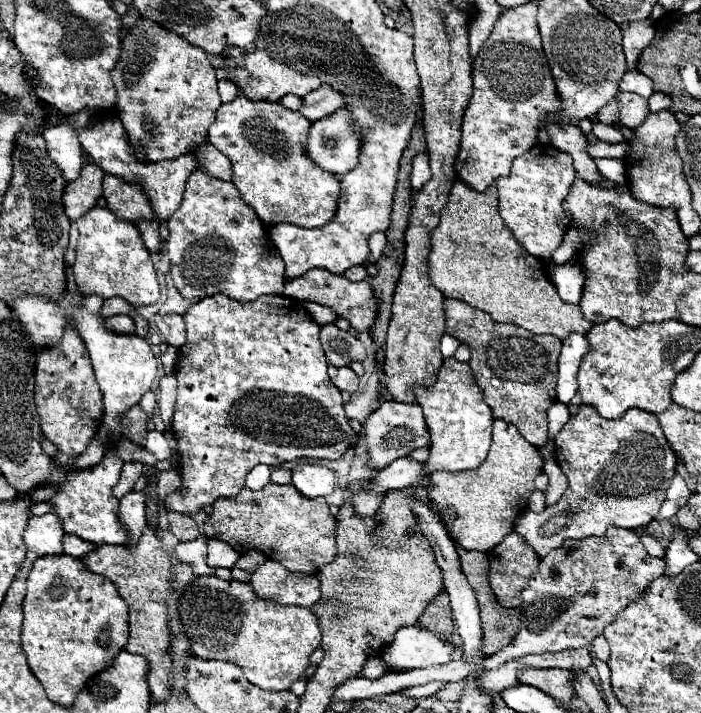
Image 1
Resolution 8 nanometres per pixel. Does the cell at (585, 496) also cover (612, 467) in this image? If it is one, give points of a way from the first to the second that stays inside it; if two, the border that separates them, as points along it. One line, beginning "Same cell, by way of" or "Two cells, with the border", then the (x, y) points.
Same cell, by way of (599, 481)

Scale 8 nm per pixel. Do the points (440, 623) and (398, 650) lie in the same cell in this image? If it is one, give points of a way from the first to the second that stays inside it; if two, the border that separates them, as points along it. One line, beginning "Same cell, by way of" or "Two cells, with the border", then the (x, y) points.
Two cells, with the border (418, 623), (425, 629), (433, 630), (434, 634), (437, 634), (440, 638), (452, 642), (459, 649)

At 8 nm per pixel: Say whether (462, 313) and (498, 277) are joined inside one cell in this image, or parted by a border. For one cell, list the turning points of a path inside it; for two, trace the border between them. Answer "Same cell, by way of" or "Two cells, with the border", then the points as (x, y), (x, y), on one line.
Two cells, with the border (445, 299), (461, 300), (478, 310), (482, 310), (482, 312), (490, 314), (494, 322), (512, 323), (524, 329)

